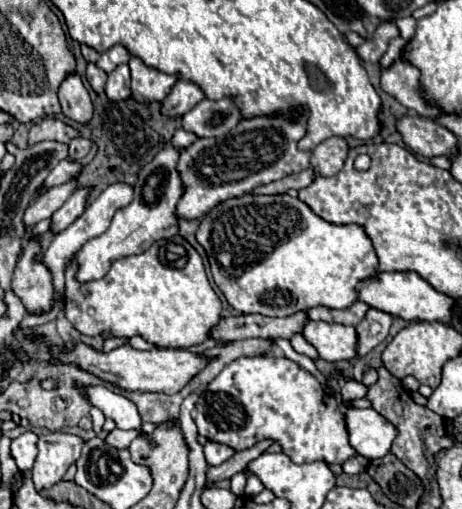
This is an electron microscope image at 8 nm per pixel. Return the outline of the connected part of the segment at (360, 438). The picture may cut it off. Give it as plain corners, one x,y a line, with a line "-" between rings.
348,408
346,428
350,446
364,458
376,460
390,452
396,428
372,408

